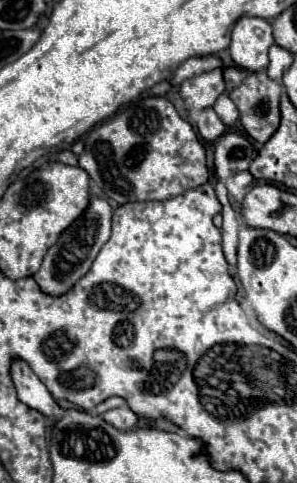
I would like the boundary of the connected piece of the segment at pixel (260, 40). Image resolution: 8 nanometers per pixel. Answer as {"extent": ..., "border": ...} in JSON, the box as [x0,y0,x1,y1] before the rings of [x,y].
{"extent":[230,17,274,73],"border":[[[242,17],[232,29],[230,57],[236,67],[250,73],[268,67],[268,47],[274,43],[272,27],[260,17]]]}

